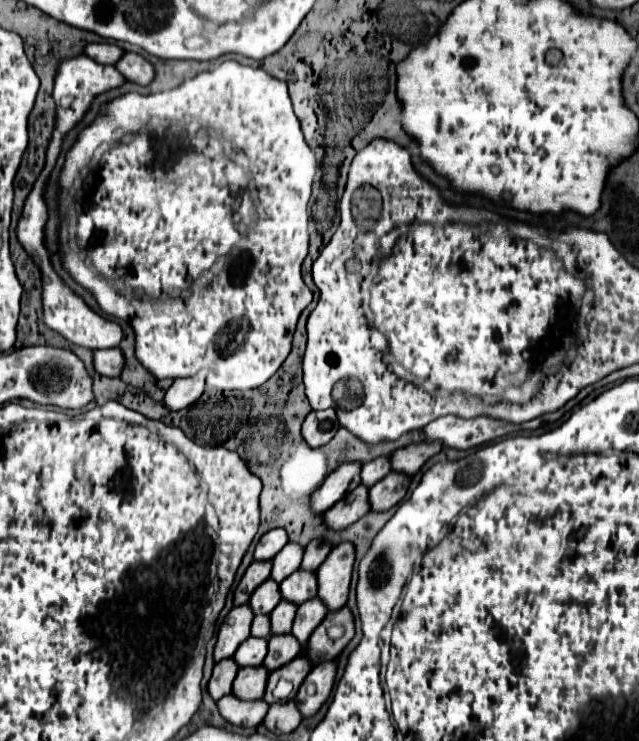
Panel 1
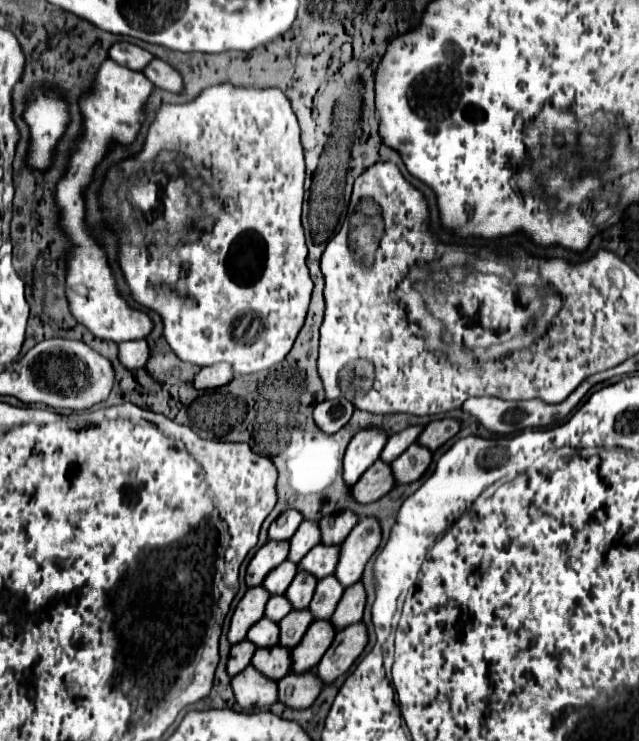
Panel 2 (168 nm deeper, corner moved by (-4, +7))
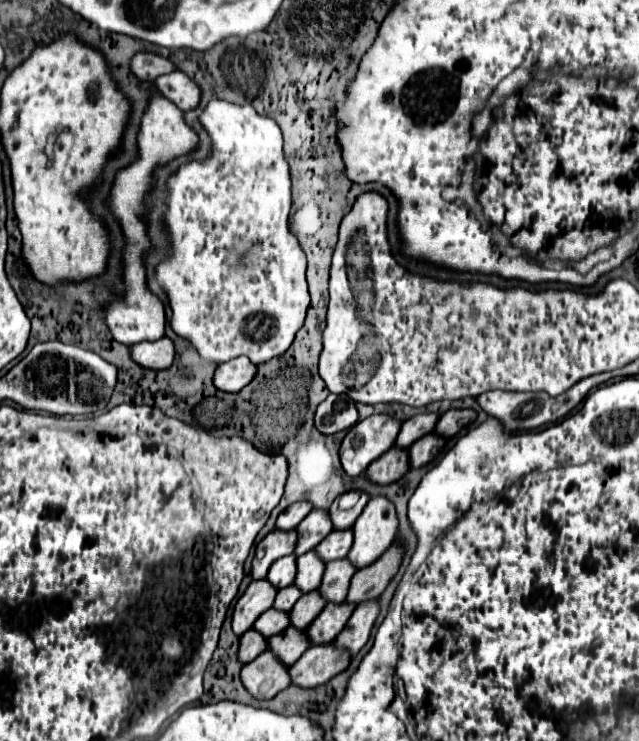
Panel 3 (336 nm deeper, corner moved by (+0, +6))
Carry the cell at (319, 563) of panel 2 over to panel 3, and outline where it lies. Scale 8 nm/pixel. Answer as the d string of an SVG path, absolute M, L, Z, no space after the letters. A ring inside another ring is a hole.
M352 528L330 532L328 538L324 538L324 540L316 546L316 552L318 552L318 556L320 556L324 562L330 562L330 560L346 558L350 548L352 548Z

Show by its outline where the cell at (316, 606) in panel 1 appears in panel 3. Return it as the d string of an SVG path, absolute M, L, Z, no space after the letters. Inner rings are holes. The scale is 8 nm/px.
M348 558L328 562L324 580L320 584L320 592L324 594L324 598L328 602L344 602L354 572L356 568L352 568L352 562Z

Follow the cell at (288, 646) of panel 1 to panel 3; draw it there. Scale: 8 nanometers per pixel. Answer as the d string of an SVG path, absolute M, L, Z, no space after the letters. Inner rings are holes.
M312 590L312 592L306 592L296 604L294 608L290 610L290 620L292 620L292 626L300 628L300 630L306 630L312 620L324 610L326 606L326 600L322 598L320 590Z

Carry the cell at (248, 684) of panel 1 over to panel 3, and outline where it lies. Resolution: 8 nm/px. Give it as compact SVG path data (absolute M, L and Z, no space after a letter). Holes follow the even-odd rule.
M288 626L284 632L268 638L268 648L280 658L280 662L292 666L310 648L310 640L306 632Z

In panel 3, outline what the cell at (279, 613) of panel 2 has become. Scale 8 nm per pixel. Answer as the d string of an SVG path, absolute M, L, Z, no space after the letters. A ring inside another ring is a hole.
M286 586L286 588L280 588L278 590L278 596L276 596L276 602L274 602L274 608L276 610L284 610L284 612L290 612L292 606L296 604L296 600L302 596L302 592L298 590L298 586Z

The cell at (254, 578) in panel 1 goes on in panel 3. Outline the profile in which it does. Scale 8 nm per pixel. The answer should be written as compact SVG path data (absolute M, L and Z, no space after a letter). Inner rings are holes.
M272 530L258 546L256 556L252 562L252 578L260 580L266 578L268 568L272 562L276 562L282 556L288 556L294 552L298 540L296 530Z

